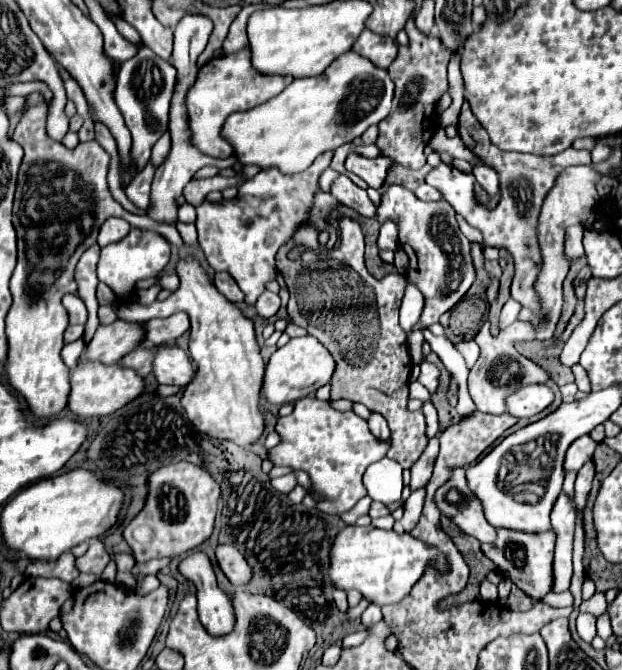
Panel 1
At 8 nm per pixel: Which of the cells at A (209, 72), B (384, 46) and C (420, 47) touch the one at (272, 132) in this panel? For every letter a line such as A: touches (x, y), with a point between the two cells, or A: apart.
A: touches (246, 110)
B: touches (369, 60)
C: touches (393, 97)

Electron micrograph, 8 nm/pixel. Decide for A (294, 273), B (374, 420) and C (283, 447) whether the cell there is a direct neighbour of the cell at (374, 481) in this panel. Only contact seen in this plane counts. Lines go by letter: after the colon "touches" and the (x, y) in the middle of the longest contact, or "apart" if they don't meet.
A: touches (396, 462)
B: apart
C: touches (365, 471)

